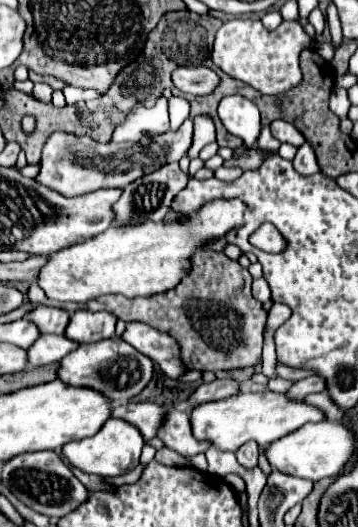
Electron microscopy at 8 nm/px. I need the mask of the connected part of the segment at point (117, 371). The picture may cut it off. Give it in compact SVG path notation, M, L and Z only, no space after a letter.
M109 337L97 343L79 345L75 351L71 351L71 355L61 361L59 377L75 387L95 387L97 391L103 391L103 395L107 395L113 403L127 405L129 399L141 393L151 381L153 361L125 343L121 337Z

